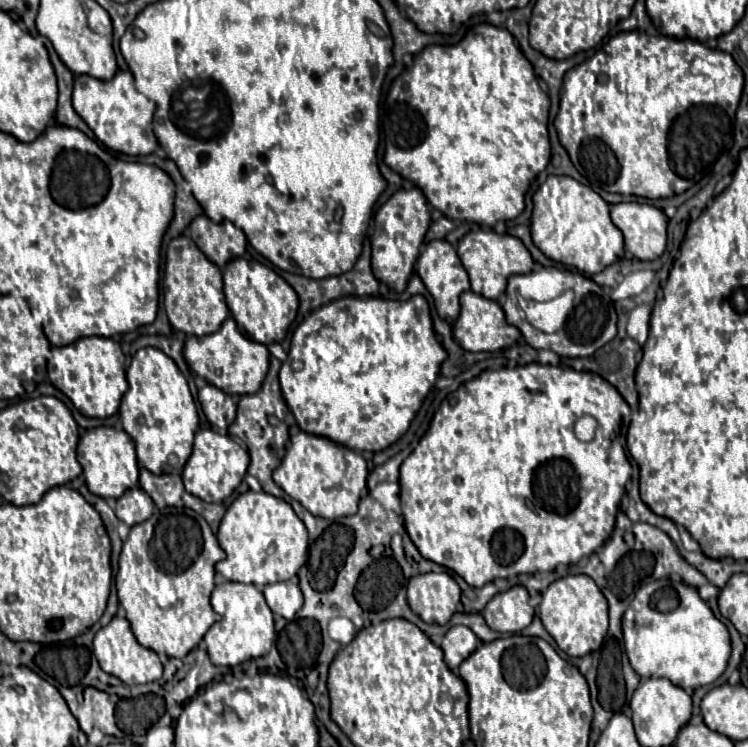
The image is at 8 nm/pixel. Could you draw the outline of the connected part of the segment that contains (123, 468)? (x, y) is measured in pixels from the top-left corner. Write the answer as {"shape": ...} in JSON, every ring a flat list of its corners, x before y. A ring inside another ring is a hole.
{"shape":[[95,427,85,431,77,445,79,463,83,467,85,483,93,495,99,497,121,497,127,489,139,485,139,463,135,455,133,439,115,427]]}

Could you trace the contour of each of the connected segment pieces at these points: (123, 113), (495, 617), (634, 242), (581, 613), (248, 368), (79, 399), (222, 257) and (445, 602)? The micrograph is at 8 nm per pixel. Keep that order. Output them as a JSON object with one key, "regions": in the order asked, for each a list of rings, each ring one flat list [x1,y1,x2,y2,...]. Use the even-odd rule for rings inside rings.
{"regions":[[[117,71,115,77,109,79,109,81,101,81,101,79,95,79,95,77,91,77,91,75,77,75,77,77,75,77,75,89,73,89,73,107,75,107,75,111,81,115,81,119,89,125,89,129,95,133,95,137,97,137,105,147,109,147,109,149,113,149,113,151,119,151,119,153,125,153,125,155,149,155,149,153,155,153,155,151,159,149,157,137,155,137,155,133,153,133,153,117,156,107,159,104,163,105,163,103,157,103,155,99,149,99,145,93,141,93,141,91,135,89,135,81,133,81,133,73,131,73,131,71]],[[515,585,509,591,497,593,483,609,487,625,499,633,519,633,535,615,529,605,529,593,523,585]],[[615,203,611,219,625,237,625,247,641,261,661,257,667,245,667,217,649,203]],[[565,575,553,581,543,593,539,617,545,629,553,635,559,649,571,657,583,657,601,647,607,633,607,599,589,575]],[[229,317,215,333,195,337,189,335,185,341,185,359,189,367,201,375,207,383,223,389,229,395,247,395,257,393,261,389,261,383,265,381,265,375,269,371,269,351,263,343,257,343,249,337,245,337,235,319]],[[81,337,65,347,51,347,47,377,87,417,111,417,119,409,121,397,127,391,125,355,119,343,109,337]],[[197,215,191,221,189,235,195,245,219,267,225,267,233,257,241,257,247,249,247,239,241,229,229,221,213,223,207,215]],[[421,573,409,579,407,601,425,623,445,625,459,603,461,589,449,573]]]}

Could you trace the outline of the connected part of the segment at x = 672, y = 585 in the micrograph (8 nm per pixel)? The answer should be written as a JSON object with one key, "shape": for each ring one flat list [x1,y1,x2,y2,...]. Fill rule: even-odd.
{"shape":[[659,579,645,583,637,589,637,595,623,615,623,641,631,667,641,677,665,677,673,685,693,693,697,687,713,683,727,667,731,655,731,639,727,627,713,615,709,605,699,597,695,587,685,585,681,579]]}

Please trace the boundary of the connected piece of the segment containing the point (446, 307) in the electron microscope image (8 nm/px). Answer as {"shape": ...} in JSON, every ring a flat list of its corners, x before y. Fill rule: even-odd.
{"shape":[[445,239,429,241,423,247,423,251,421,251,421,255,419,255,417,263,415,263,415,273,421,277,421,281,425,283,425,287,433,295,437,313,447,323,453,323,457,319,457,315,459,315,459,295,469,289,469,275,467,275,465,267,461,267,461,259,459,259,455,247,451,243,447,243]]}

